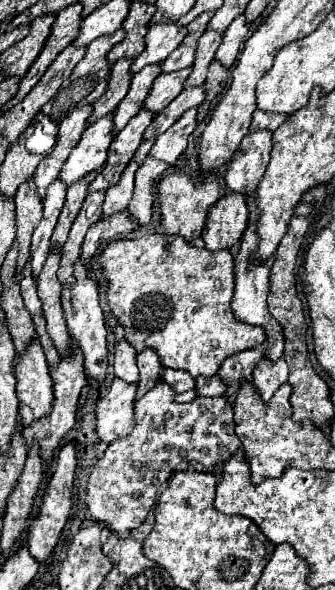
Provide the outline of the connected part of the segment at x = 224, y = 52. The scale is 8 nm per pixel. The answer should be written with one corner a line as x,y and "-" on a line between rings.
238,16
232,20
232,24
228,26
228,30
224,32
224,38
222,38
222,44
220,48
216,50
216,60
224,66
224,68
230,68
240,52
240,44
244,42
248,34
248,24
244,20
244,16

